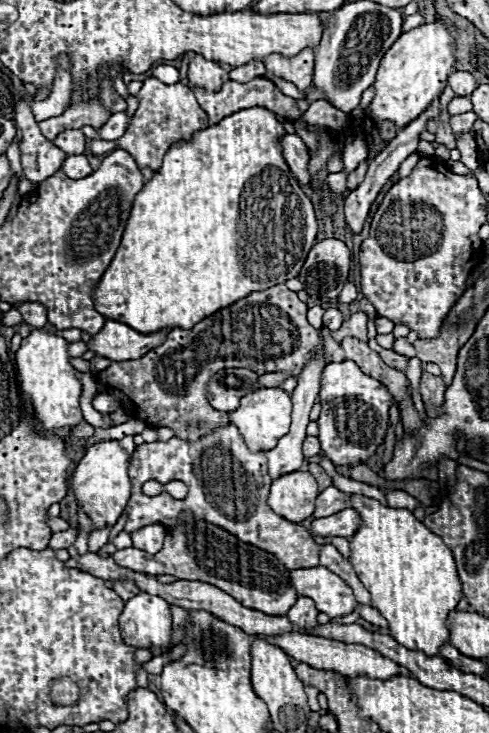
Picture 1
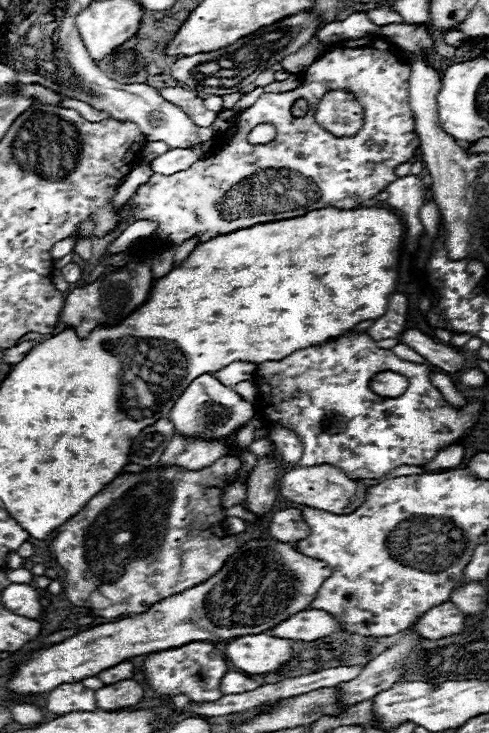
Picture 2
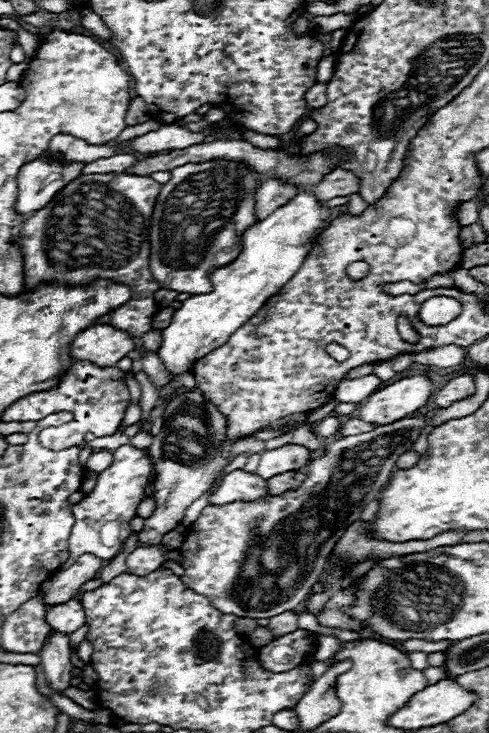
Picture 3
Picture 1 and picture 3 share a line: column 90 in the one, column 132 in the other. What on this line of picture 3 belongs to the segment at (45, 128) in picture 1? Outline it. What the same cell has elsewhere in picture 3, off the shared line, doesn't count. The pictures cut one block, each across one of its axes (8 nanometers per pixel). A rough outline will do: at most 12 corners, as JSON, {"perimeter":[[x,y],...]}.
{"perimeter":[[140,96],[130,102],[126,124],[150,120],[148,104]]}

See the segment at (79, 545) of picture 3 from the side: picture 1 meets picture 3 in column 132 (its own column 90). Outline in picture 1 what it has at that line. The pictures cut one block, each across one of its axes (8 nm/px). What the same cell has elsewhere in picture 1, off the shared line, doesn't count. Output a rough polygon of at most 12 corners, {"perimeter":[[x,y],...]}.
{"perimeter":[[118,440],[90,446],[70,486],[94,520],[116,524],[132,480]]}

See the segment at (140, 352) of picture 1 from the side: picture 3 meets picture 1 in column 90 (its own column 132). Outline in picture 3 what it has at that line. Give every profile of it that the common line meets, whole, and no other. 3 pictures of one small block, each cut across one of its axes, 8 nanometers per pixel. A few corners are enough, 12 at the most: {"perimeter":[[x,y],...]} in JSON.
{"perimeter":[[110,324],[90,326],[72,356],[114,366],[132,350],[132,336]]}

